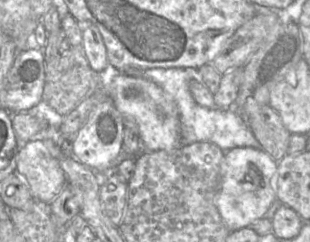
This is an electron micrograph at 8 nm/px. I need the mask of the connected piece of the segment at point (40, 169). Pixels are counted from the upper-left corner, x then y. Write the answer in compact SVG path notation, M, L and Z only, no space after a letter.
M43 140L20 144L16 173L28 184L35 200L50 203L63 189L66 176Z

